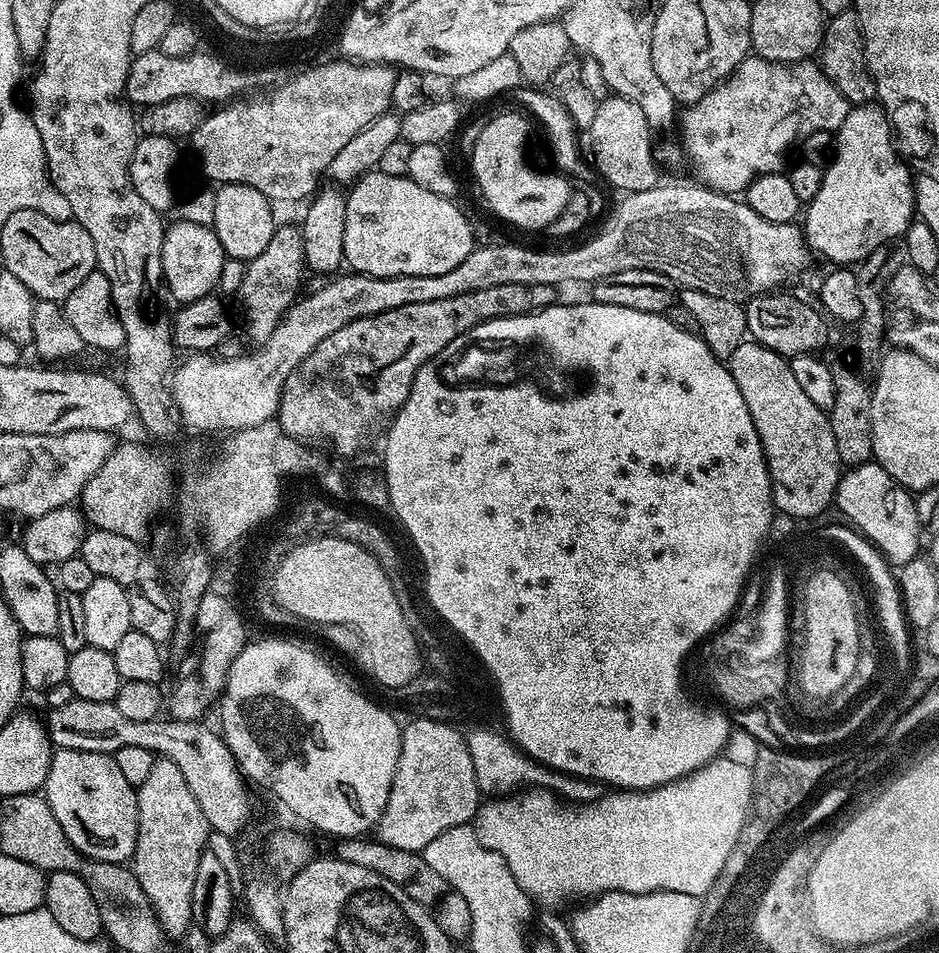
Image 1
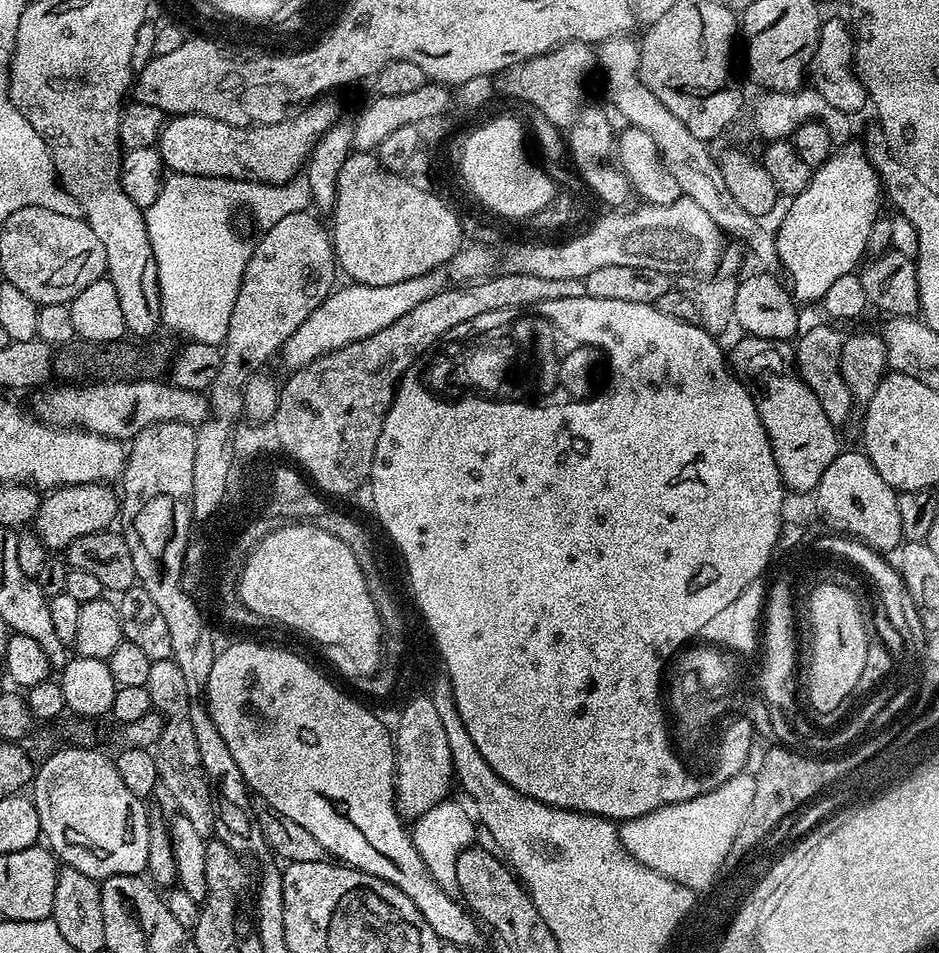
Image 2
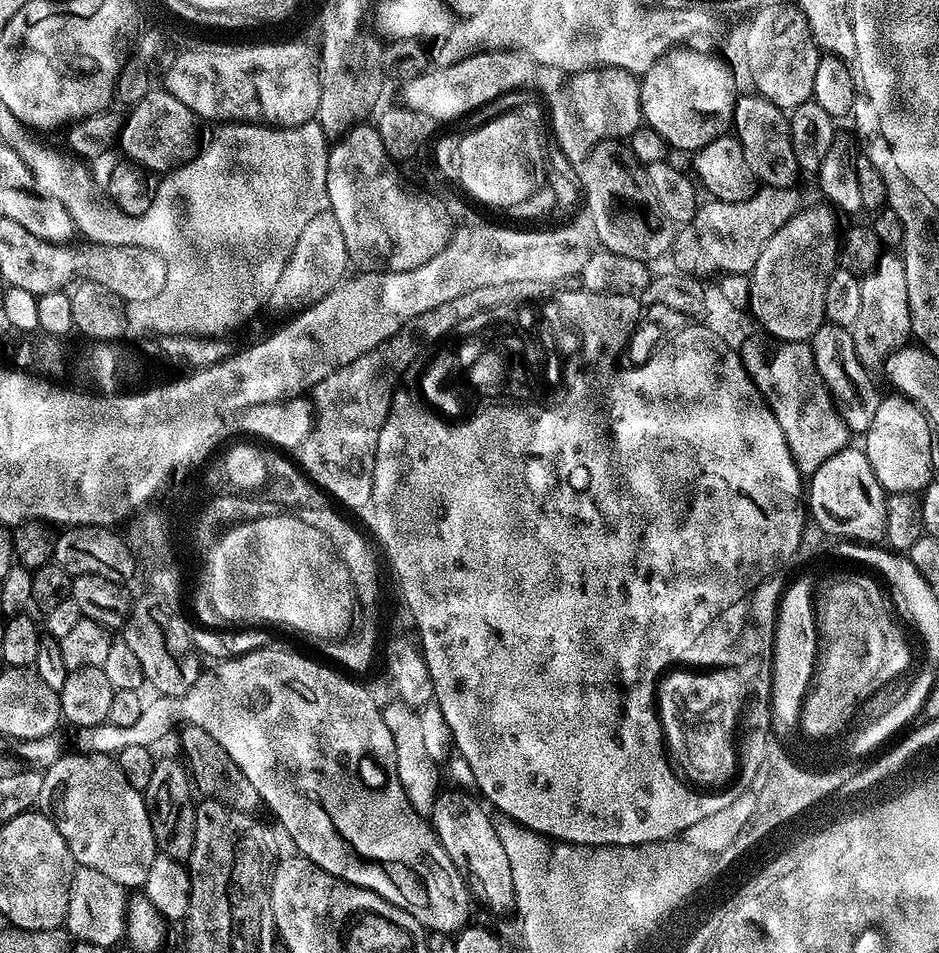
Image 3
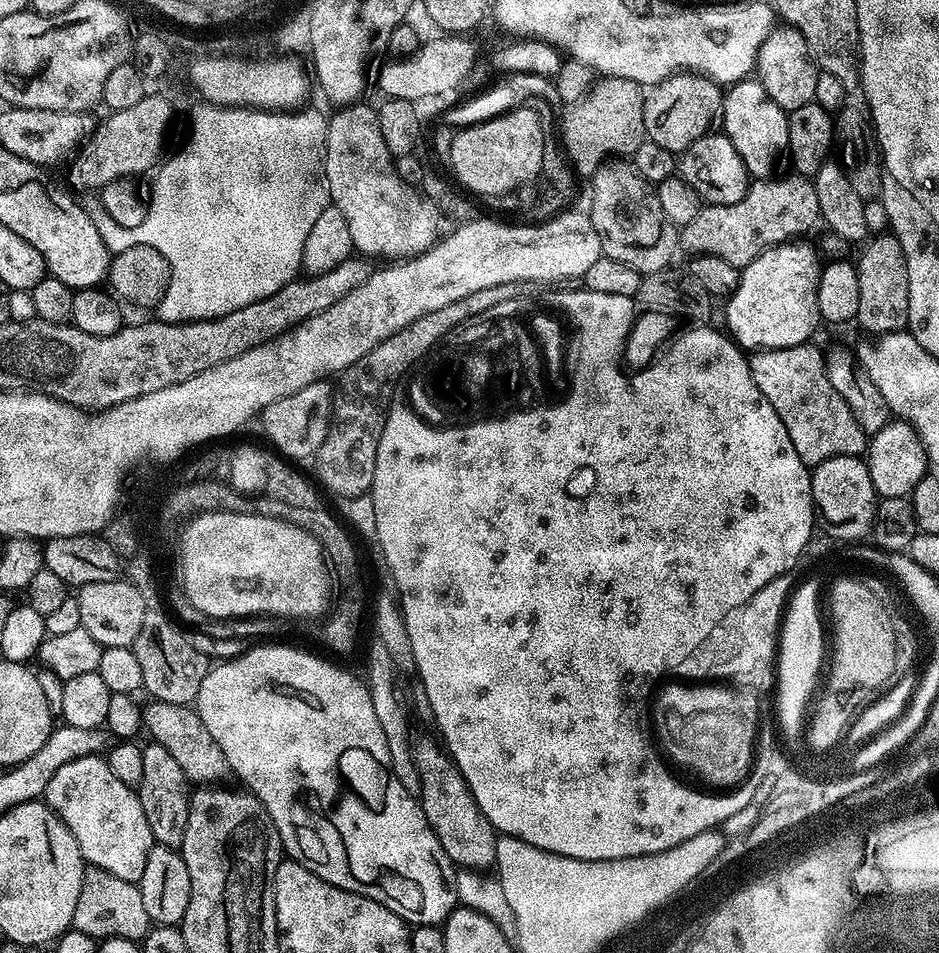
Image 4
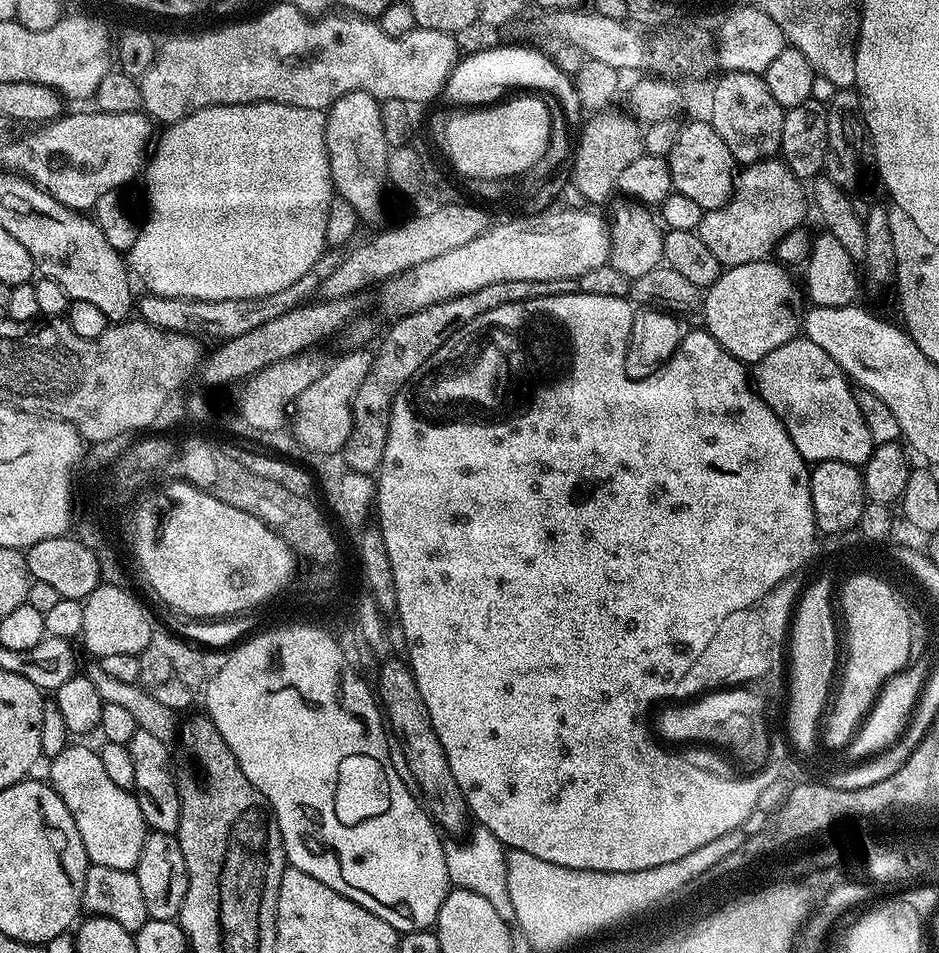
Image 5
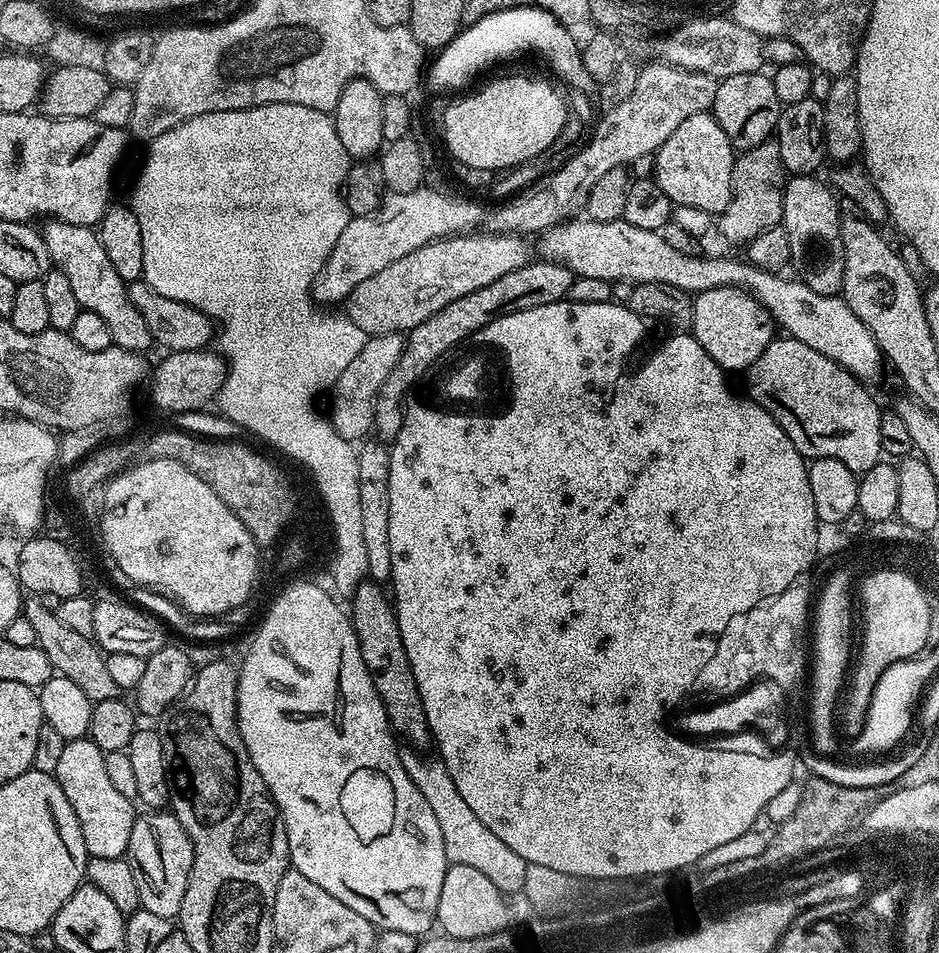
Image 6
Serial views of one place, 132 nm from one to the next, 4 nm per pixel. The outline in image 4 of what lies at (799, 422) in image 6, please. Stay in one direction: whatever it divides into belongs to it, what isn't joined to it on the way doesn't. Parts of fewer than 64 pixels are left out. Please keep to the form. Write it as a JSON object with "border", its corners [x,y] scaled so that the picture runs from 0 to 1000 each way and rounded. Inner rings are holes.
{"border":[[[868,360],[851,361],[840,365],[819,365],[805,367],[800,370],[797,383],[799,392],[803,397],[803,405],[812,409],[816,422],[829,430],[829,439],[833,439],[833,447],[837,447],[837,455],[841,455],[841,464],[846,464],[846,472],[850,472],[850,481],[862,489],[880,485],[889,478],[921,477],[927,459],[914,447],[914,439],[905,430],[901,418],[884,405],[884,397],[880,392],[878,369],[868,365]]]}

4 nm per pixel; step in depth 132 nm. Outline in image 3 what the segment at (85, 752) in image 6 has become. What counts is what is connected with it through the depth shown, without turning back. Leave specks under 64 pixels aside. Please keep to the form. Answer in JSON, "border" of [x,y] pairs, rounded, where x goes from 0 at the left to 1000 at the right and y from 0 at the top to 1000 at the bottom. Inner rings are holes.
{"border":[[[109,790],[68,791],[45,810],[45,829],[40,843],[42,851],[53,857],[62,875],[70,884],[78,903],[86,911],[104,913],[113,921],[121,921],[133,934],[152,933],[160,905],[168,896],[164,871],[160,867],[160,854],[153,845],[150,828],[134,821],[134,812],[125,804],[118,792]]]}

